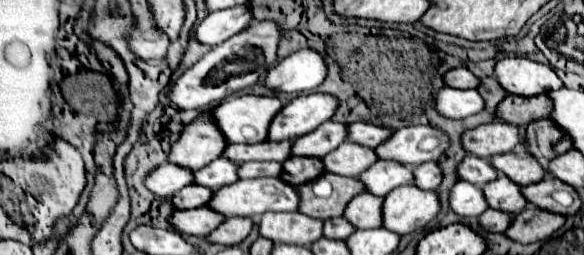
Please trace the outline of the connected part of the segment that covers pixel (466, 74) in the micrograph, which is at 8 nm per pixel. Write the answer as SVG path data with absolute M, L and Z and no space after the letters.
M453 68L453 70L445 72L443 82L445 82L445 86L459 88L459 90L467 90L467 88L477 88L479 86L477 76L471 74L467 68Z

